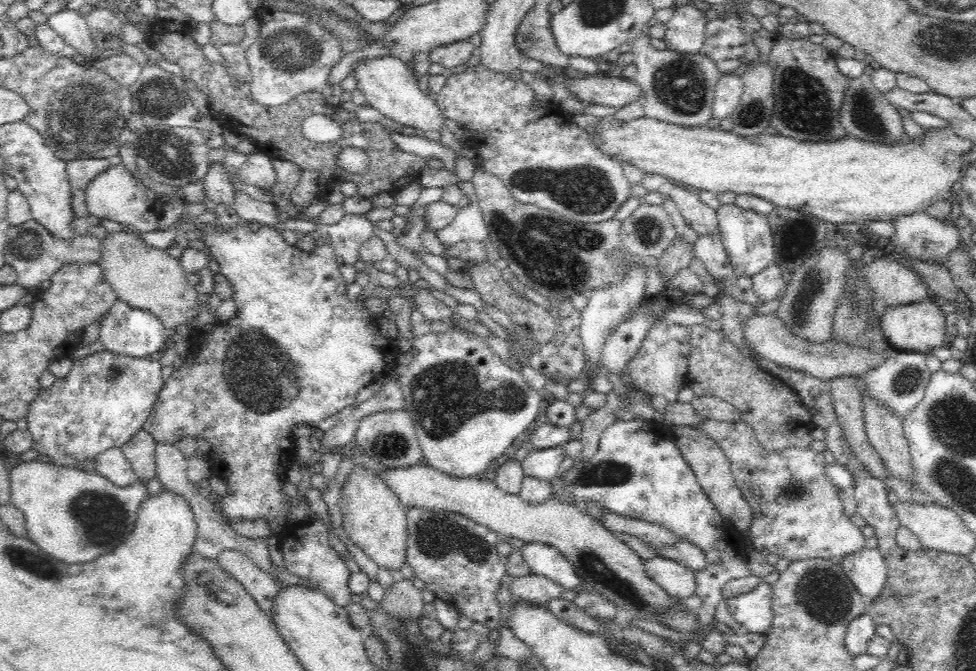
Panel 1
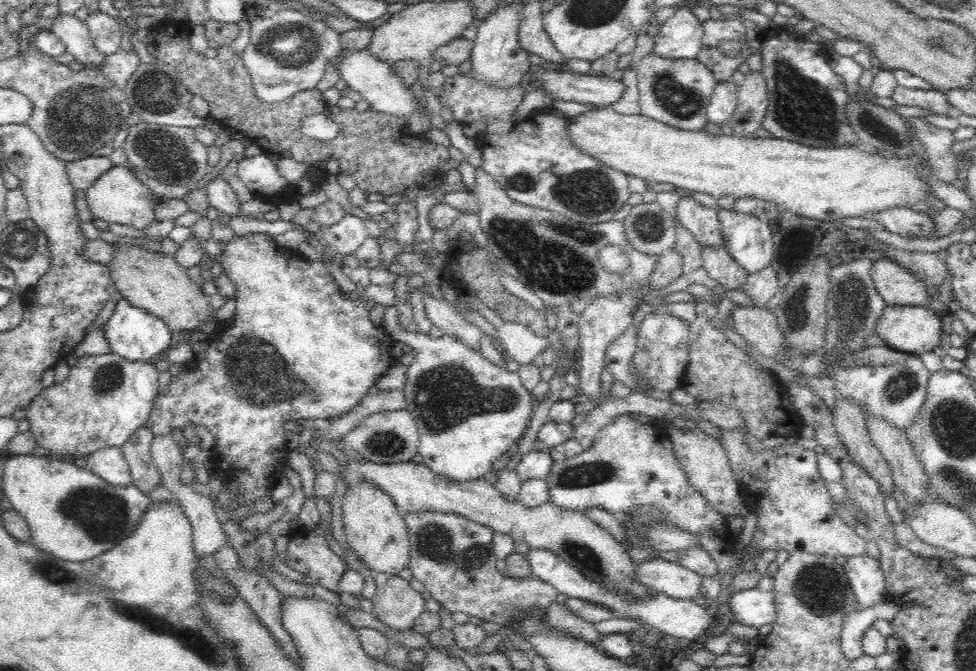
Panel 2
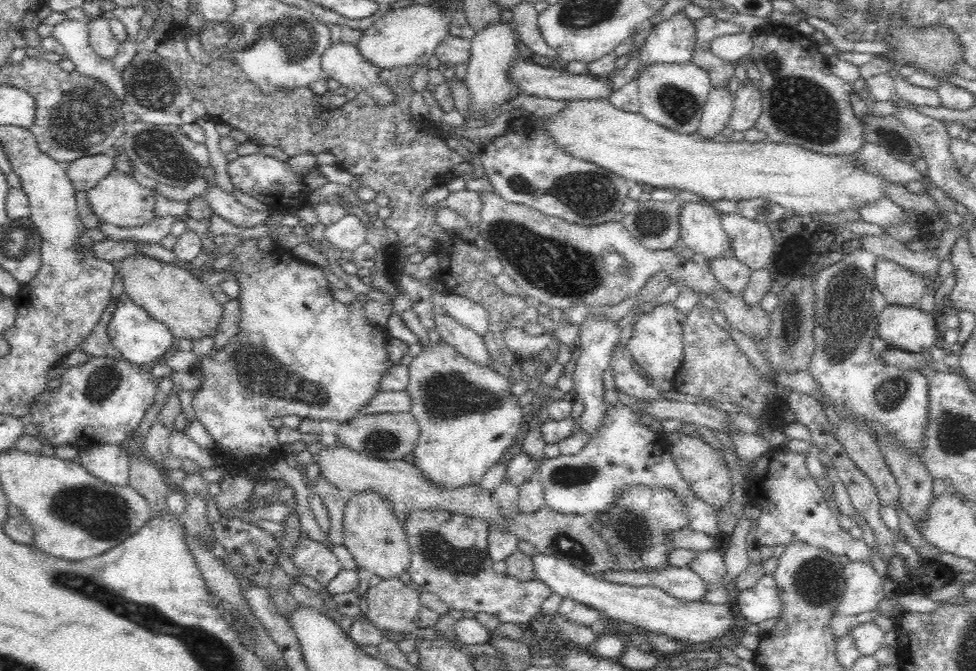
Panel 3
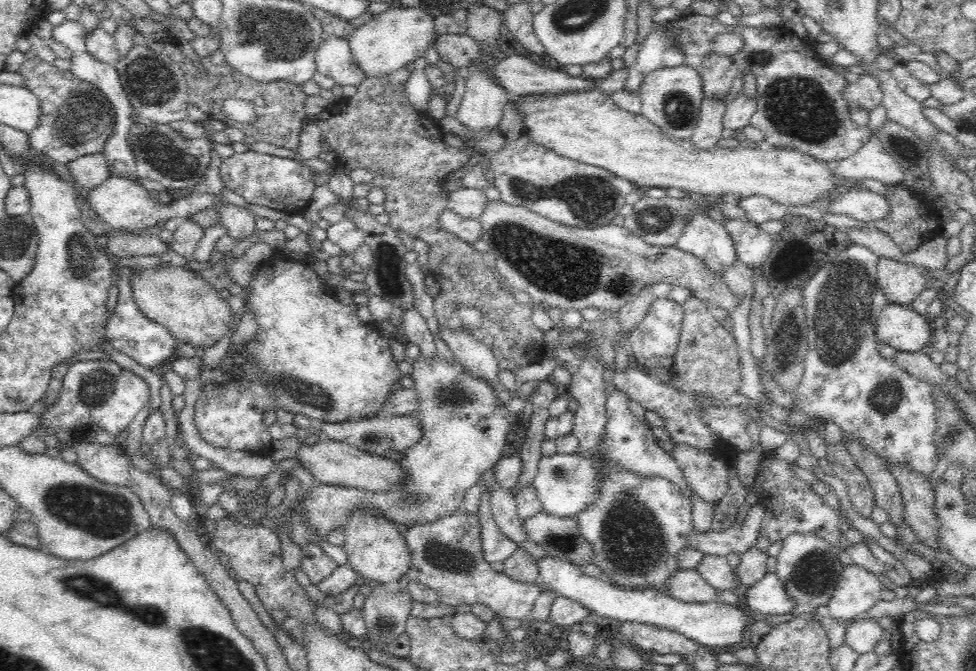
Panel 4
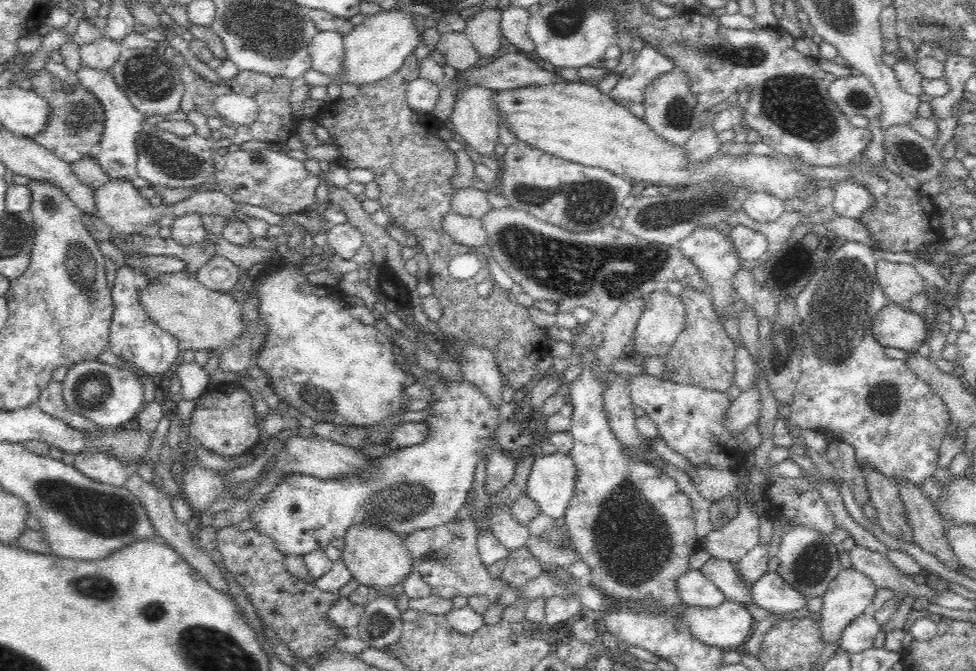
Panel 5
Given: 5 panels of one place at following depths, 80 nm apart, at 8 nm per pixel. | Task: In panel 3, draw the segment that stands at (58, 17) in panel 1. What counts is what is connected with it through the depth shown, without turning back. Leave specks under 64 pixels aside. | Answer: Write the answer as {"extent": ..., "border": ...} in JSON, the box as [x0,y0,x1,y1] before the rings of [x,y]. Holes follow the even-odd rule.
{"extent":[52,18,125,100],"border":[[[65,18],[54,26],[52,35],[63,44],[65,54],[76,66],[78,74],[102,81],[119,100],[124,100],[125,87],[118,71],[110,59],[100,56],[89,44],[87,20]]]}

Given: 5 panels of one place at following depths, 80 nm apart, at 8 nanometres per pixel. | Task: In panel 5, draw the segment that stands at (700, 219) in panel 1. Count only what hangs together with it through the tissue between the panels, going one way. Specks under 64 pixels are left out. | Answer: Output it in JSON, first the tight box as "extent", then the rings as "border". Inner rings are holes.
{"extent":[677,227,740,317],"border":[[[699,227],[688,234],[677,247],[692,260],[700,269],[702,276],[711,286],[711,301],[715,310],[721,310],[725,316],[732,317],[733,307],[736,305],[734,291],[732,291],[732,276],[740,268],[740,258],[736,254],[732,242],[728,240],[726,230],[716,227]]]}

